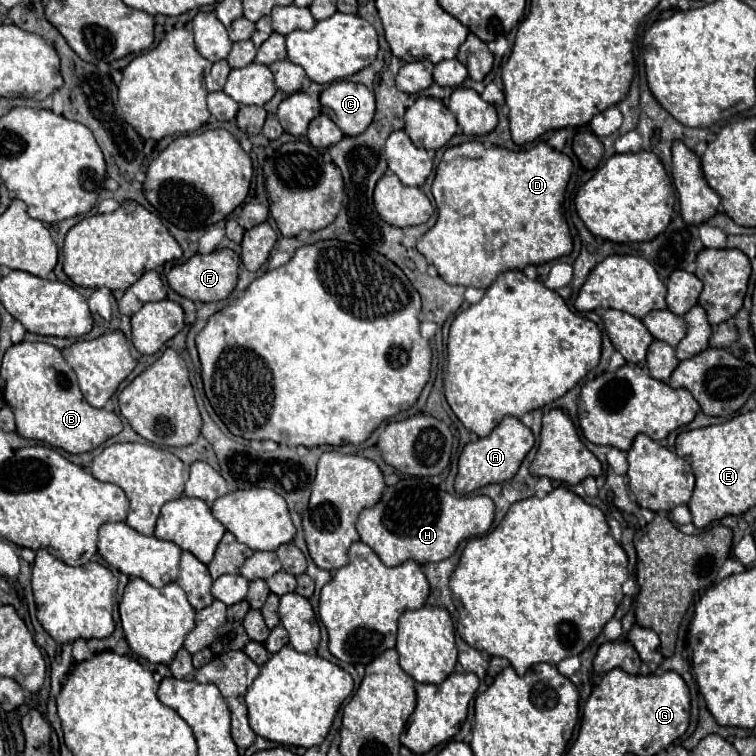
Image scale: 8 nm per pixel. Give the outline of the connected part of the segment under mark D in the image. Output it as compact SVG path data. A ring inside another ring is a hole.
M479 141L449 147L433 181L437 221L417 241L417 251L449 285L477 289L487 289L503 271L569 255L573 241L561 213L569 175L571 159L547 143L529 151L485 147Z

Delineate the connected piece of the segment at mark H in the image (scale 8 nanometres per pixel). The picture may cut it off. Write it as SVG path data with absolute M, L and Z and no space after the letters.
M403 477L397 485L383 491L375 507L359 513L357 531L387 567L405 561L431 563L451 557L463 539L483 535L491 529L495 503L485 495L449 495L447 491L431 485L427 479Z

